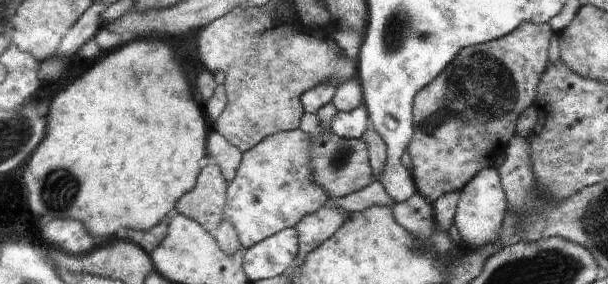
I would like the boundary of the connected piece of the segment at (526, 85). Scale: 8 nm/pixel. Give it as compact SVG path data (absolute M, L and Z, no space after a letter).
M533 22L523 23L521 27L515 31L510 32L507 36L491 40L485 44L477 44L463 48L463 52L459 52L459 60L455 60L455 64L451 64L451 68L447 68L447 72L443 72L443 76L439 76L439 80L435 80L435 84L431 84L431 88L422 88L423 92L419 92L419 100L415 102L415 124L419 124L419 128L415 130L415 140L411 140L411 152L408 152L411 157L412 171L414 172L415 184L418 185L419 192L417 194L426 198L427 201L433 206L435 202L441 199L449 192L461 192L463 188L478 174L489 166L495 164L497 156L504 154L509 140L515 134L515 124L519 114L533 105L535 96L538 96L538 86L541 82L542 75L545 74L547 68L547 48L549 48L549 40L551 40L553 32L549 28L549 23L533 24Z

